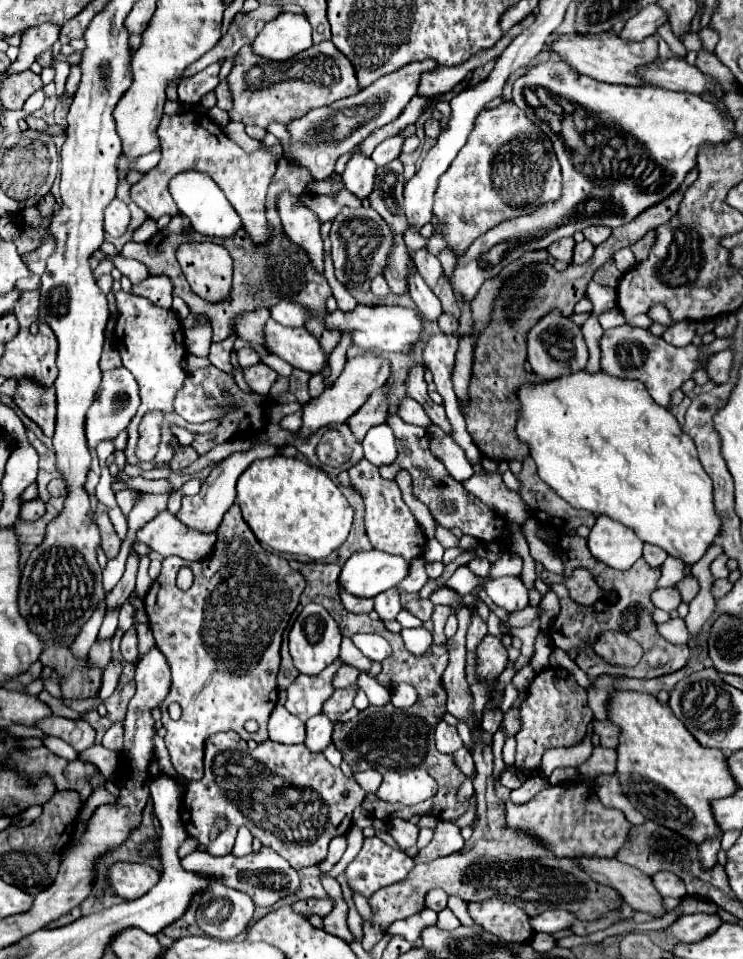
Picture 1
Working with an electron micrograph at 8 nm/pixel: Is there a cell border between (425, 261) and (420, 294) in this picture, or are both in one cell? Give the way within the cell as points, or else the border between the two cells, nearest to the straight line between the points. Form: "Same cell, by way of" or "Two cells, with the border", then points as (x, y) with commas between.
Two cells, with the border (412, 266), (416, 267), (416, 269), (419, 271), (419, 274), (421, 274), (421, 276), (423, 277), (423, 280), (427, 283), (427, 286), (432, 289)

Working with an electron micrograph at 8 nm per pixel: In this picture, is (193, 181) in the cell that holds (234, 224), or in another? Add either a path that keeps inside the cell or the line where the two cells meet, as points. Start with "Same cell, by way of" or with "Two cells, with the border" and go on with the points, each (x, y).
Same cell, by way of (214, 203)

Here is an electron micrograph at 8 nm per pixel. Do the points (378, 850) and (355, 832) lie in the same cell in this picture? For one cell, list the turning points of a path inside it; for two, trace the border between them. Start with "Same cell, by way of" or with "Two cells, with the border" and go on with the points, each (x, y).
Two cells, with the border (345, 873), (347, 866), (361, 852), (365, 838)

